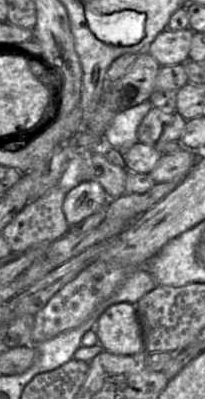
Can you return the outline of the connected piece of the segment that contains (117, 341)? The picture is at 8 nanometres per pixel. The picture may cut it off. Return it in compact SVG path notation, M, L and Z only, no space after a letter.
M135 304L110 305L96 323L98 343L108 352L135 355L146 352Z

